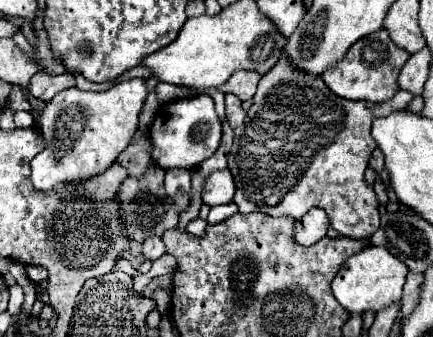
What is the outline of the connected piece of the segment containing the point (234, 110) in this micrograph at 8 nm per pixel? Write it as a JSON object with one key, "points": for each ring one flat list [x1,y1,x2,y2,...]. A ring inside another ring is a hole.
{"points":[[225,94,225,102,227,102,227,120,233,128,237,128,245,120,245,110,241,108,241,100,233,94]]}

